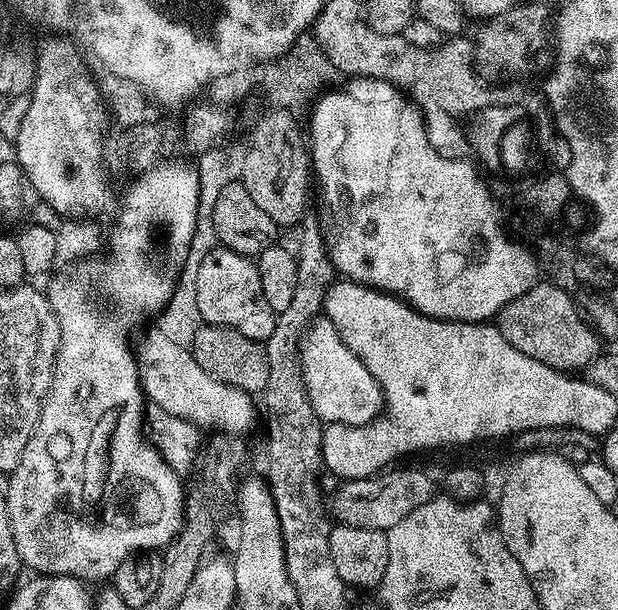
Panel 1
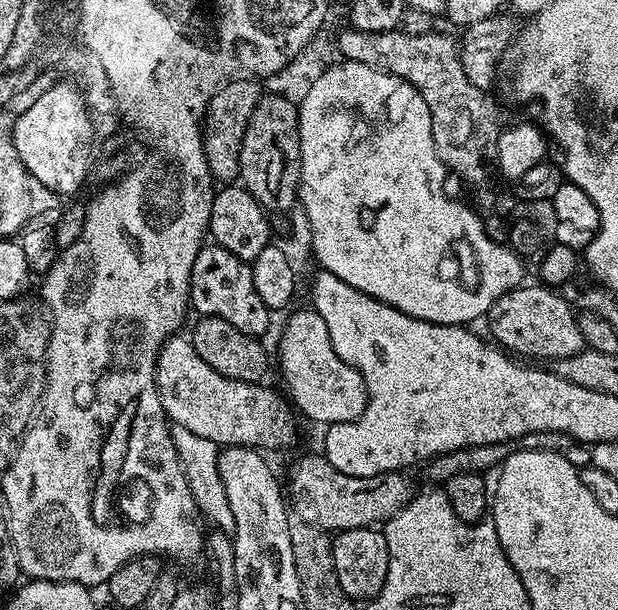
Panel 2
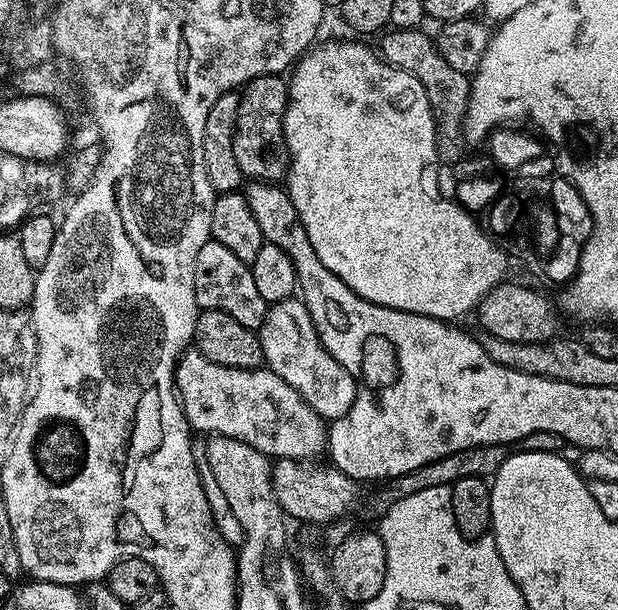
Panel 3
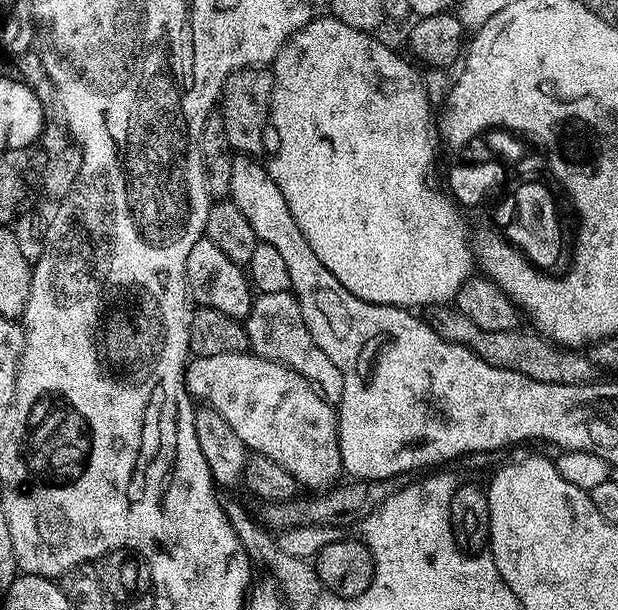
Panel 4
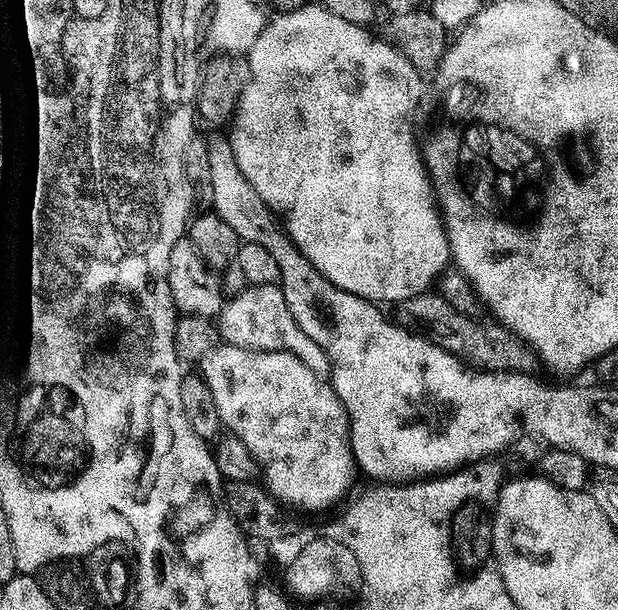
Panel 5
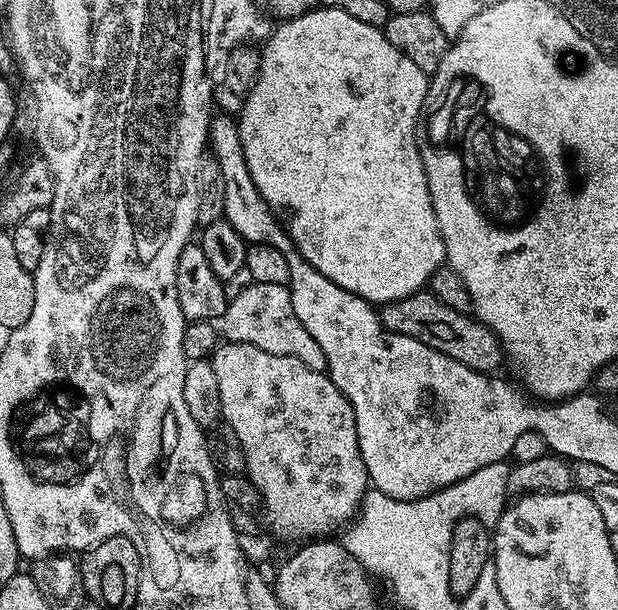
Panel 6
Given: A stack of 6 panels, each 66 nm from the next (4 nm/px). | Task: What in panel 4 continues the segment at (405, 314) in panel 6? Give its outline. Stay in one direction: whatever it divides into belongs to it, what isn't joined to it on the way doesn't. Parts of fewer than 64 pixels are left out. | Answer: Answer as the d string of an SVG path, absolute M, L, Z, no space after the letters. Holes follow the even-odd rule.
M455 306L429 308L426 319L428 325L446 342L466 346L478 358L482 358L482 362L490 362L490 366L498 366L502 370L514 370L514 374L526 374L526 378L534 378L534 382L590 384L597 379L598 369L590 362L587 354L575 348L561 348L535 331L482 330L482 326L474 326L474 322L470 322L470 318L466 318L466 314L459 312Z

